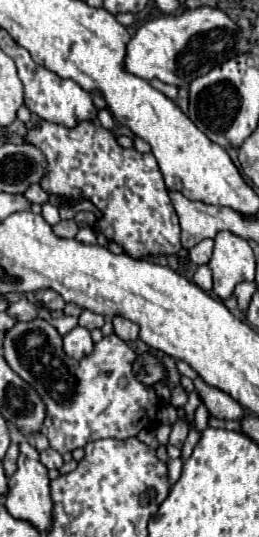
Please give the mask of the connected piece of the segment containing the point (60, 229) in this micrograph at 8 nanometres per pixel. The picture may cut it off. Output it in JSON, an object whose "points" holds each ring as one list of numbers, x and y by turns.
{"points":[[70,219,70,221,60,221,60,223,56,223,56,225,52,227,52,231,54,231,54,235,58,235,58,237,72,239,72,237,76,235,76,231,78,231,78,223,76,223,74,219]]}

